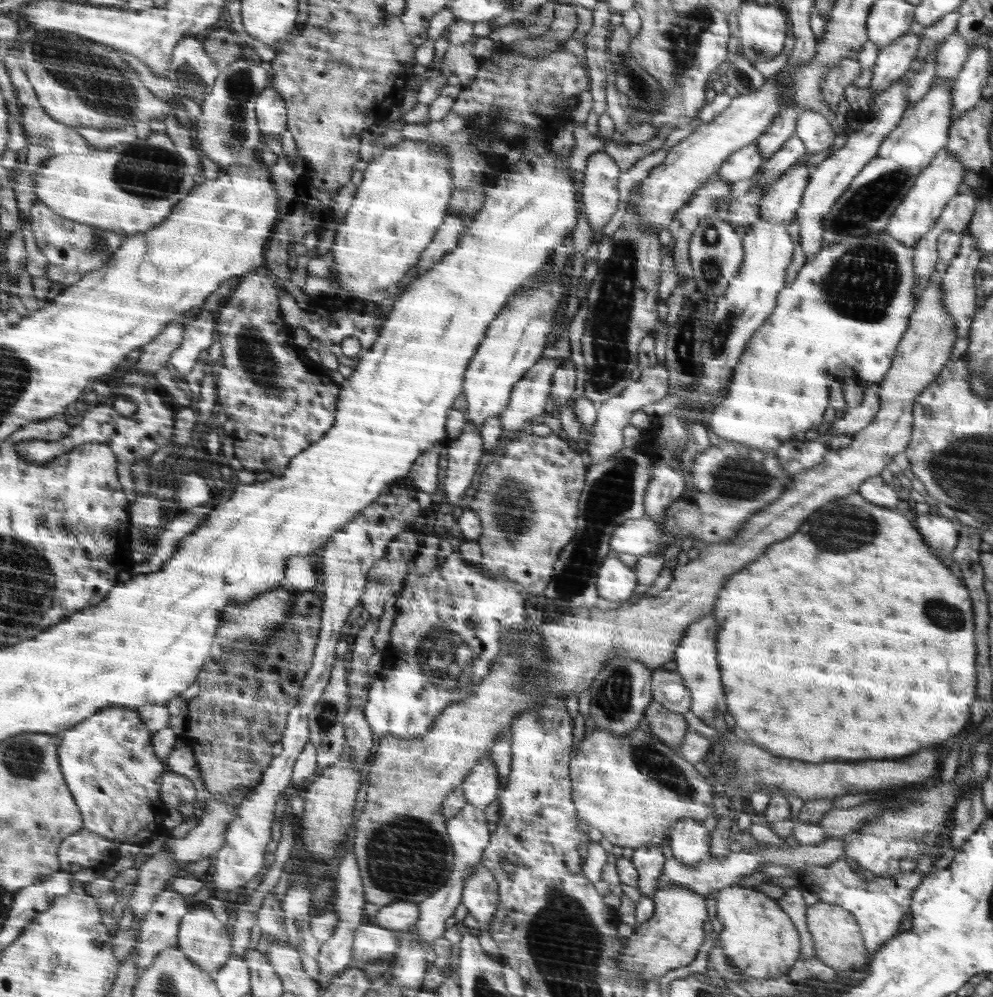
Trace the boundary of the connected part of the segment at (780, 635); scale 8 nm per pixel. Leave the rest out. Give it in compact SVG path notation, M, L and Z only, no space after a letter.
M860 492L834 499L813 514L798 536L790 536L790 540L774 544L770 552L764 552L766 556L762 556L762 560L753 560L754 564L750 564L746 572L738 572L738 576L730 578L730 584L722 588L721 598L713 608L714 619L720 629L717 660L736 726L742 728L754 744L774 752L774 756L804 762L906 756L956 736L966 726L968 706L972 706L976 698L976 645L968 587L926 550L910 520L898 516L894 510L872 504Z

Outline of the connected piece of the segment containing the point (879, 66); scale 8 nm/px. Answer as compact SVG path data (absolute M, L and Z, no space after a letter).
M909 31L879 49L869 85L876 97L907 72L918 47L919 37Z

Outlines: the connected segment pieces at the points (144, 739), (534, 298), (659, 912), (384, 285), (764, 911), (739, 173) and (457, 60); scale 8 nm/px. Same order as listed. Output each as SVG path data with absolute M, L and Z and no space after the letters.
M118 706L106 707L62 734L62 768L85 816L85 828L114 841L142 847L165 832L164 820L170 808L161 797L164 794L163 782L167 773L164 768L166 761L157 755L153 736L139 709Z
M561 273L554 279L547 279L547 284L542 286L534 283L534 287L530 288L523 284L486 331L484 342L465 372L465 425L466 422L473 422L473 426L480 431L488 418L499 418L506 410L513 388L520 382L520 378L528 374L530 366L534 367L540 358L544 358L542 350L552 332L556 308L564 296L564 284L558 282L560 275Z
M667 884L656 889L652 899L656 901L656 910L652 918L637 924L632 935L627 938L625 950L620 952L621 968L647 981L651 978L659 979L674 968L688 966L696 958L698 948L702 946L706 936L702 924L708 918L702 894L694 892L693 889Z
M403 139L397 146L376 154L364 170L364 179L355 192L346 216L339 223L330 247L343 297L354 295L356 299L362 299L364 294L388 290L388 286L402 280L404 274L415 266L416 260L421 258L420 252L426 251L433 242L434 235L445 222L453 198L453 188L448 156L424 140Z
M736 884L716 893L716 914L724 927L719 941L729 964L738 968L745 980L766 980L771 976L787 975L802 958L802 932L794 924L794 916L781 908L777 900Z
M754 142L742 148L741 151L734 152L734 155L731 155L725 163L722 163L718 172L722 181L733 184L738 180L752 179L758 173L763 162L762 153Z
M461 44L458 47L450 46L443 57L440 68L449 68L451 72L458 76L461 90L468 87L476 78L480 61L472 56L472 47Z

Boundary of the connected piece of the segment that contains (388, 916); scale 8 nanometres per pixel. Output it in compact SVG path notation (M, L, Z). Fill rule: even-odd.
M403 900L381 907L371 921L382 928L398 933L415 926L418 917L418 905L415 902Z

